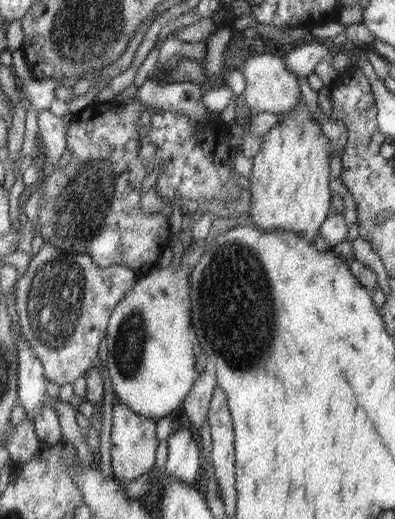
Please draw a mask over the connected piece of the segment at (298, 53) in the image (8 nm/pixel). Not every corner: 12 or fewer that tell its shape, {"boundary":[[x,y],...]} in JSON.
{"boundary":[[319,42],[291,49],[283,60],[298,76],[314,73],[316,64],[332,58]]}

